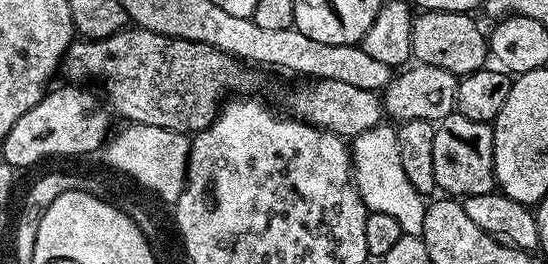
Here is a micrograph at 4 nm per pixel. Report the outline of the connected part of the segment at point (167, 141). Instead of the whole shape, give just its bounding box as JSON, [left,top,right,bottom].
[105,123,191,205]

